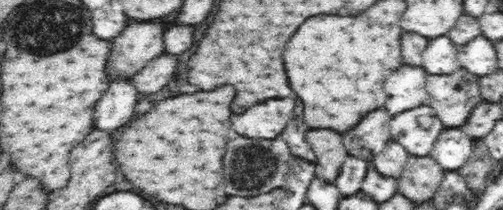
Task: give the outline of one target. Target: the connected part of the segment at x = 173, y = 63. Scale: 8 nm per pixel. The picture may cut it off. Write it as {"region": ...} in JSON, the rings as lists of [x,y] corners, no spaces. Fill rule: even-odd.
{"region":[[[163,53],[150,60],[144,68],[141,68],[132,78],[132,84],[138,94],[154,94],[162,86],[170,82],[178,66],[178,56]]]}

